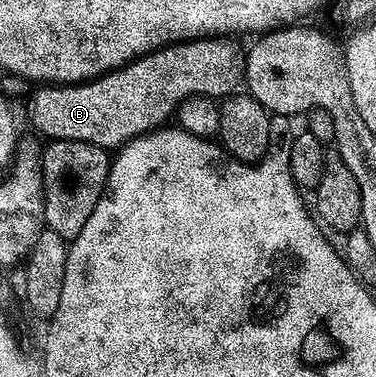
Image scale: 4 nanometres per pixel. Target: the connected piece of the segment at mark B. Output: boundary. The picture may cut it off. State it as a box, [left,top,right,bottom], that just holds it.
[30,35,246,150]

